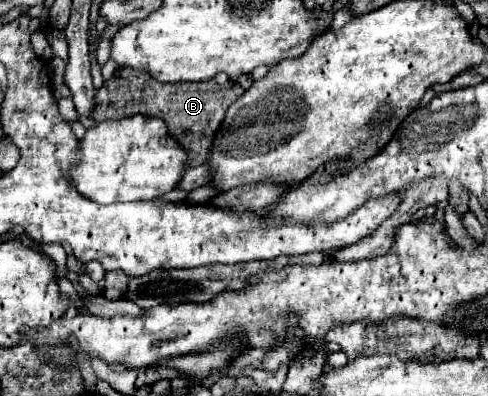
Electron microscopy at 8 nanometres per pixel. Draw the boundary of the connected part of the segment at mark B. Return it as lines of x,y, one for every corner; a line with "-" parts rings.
118,68
110,80
104,80
104,86
96,92
96,110
92,114
94,120
110,120
110,118
126,118
134,114
162,118
168,124
168,130
176,136
180,146
188,152
188,166
200,166
210,158
212,138
218,132
226,110
244,94
238,82
216,84
214,80
206,82
176,82
164,84
156,82
148,72

